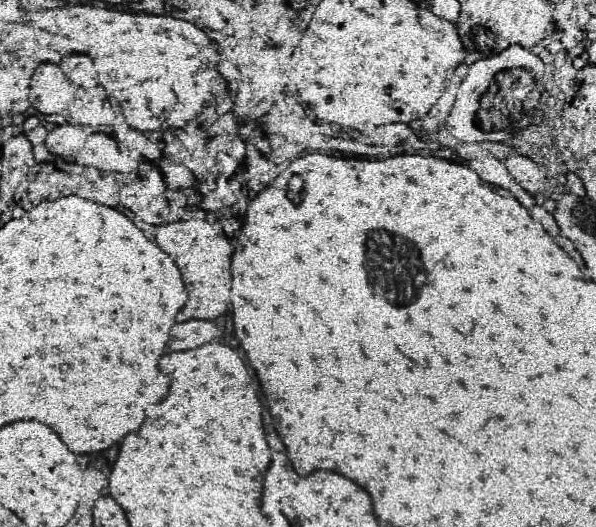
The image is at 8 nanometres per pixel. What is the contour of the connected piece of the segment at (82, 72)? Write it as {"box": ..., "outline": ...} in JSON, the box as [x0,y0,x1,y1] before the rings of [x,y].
{"box":[60,53,98,89],"outline":[[[80,53],[64,55],[60,67],[62,67],[64,75],[70,79],[70,83],[72,83],[74,87],[92,89],[92,87],[98,85],[96,67],[94,67],[92,59],[86,57],[86,55],[80,55]]]}

